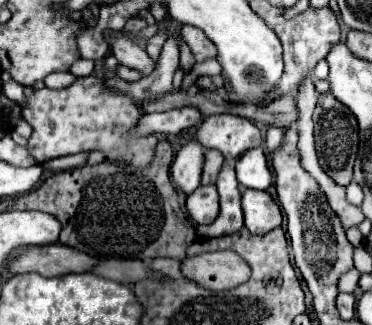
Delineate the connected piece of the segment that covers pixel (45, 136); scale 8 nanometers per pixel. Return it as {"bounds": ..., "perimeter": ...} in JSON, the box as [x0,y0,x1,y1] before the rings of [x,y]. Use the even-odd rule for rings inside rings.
{"bounds":[22,76,156,166],"perimeter":[[[98,76],[76,78],[68,88],[52,90],[46,86],[34,88],[34,92],[26,98],[22,106],[22,118],[34,128],[28,140],[28,152],[42,164],[52,158],[102,150],[112,160],[126,160],[134,166],[148,164],[152,160],[152,152],[156,148],[156,136],[148,136],[138,140],[136,144],[126,142],[126,134],[140,120],[142,112],[134,104],[134,100],[122,92],[114,92],[106,86],[106,82]]]}

